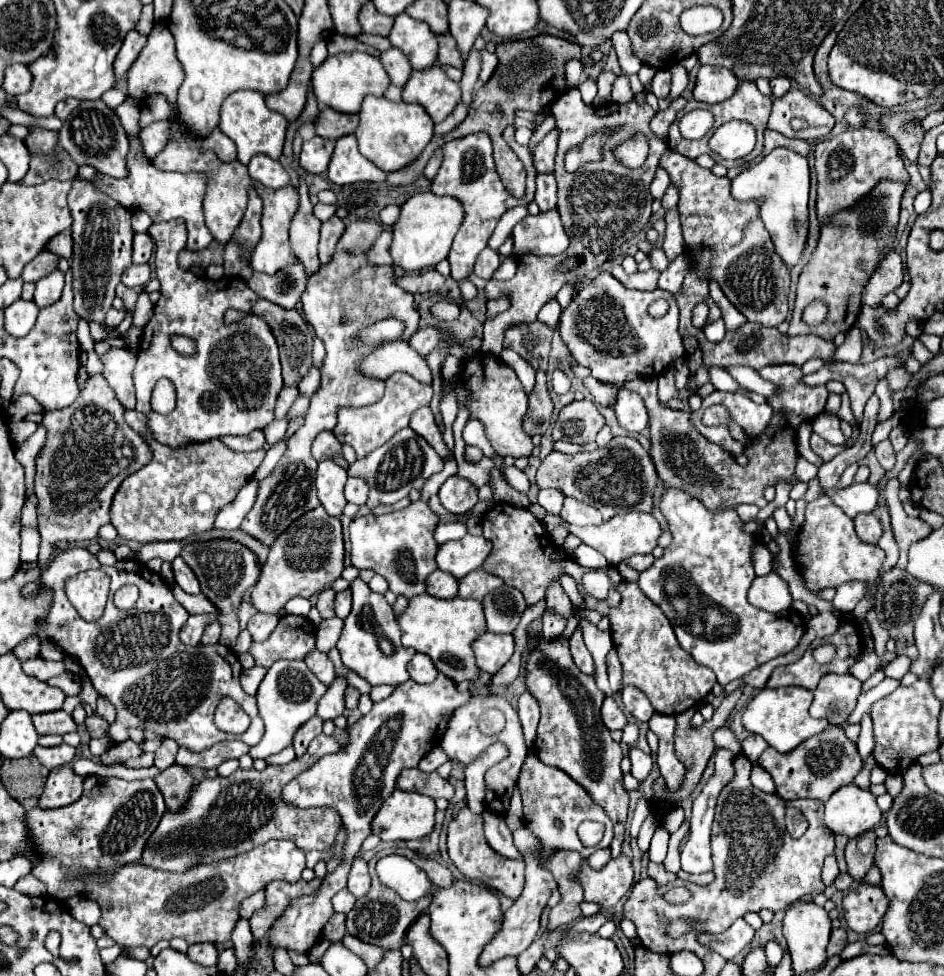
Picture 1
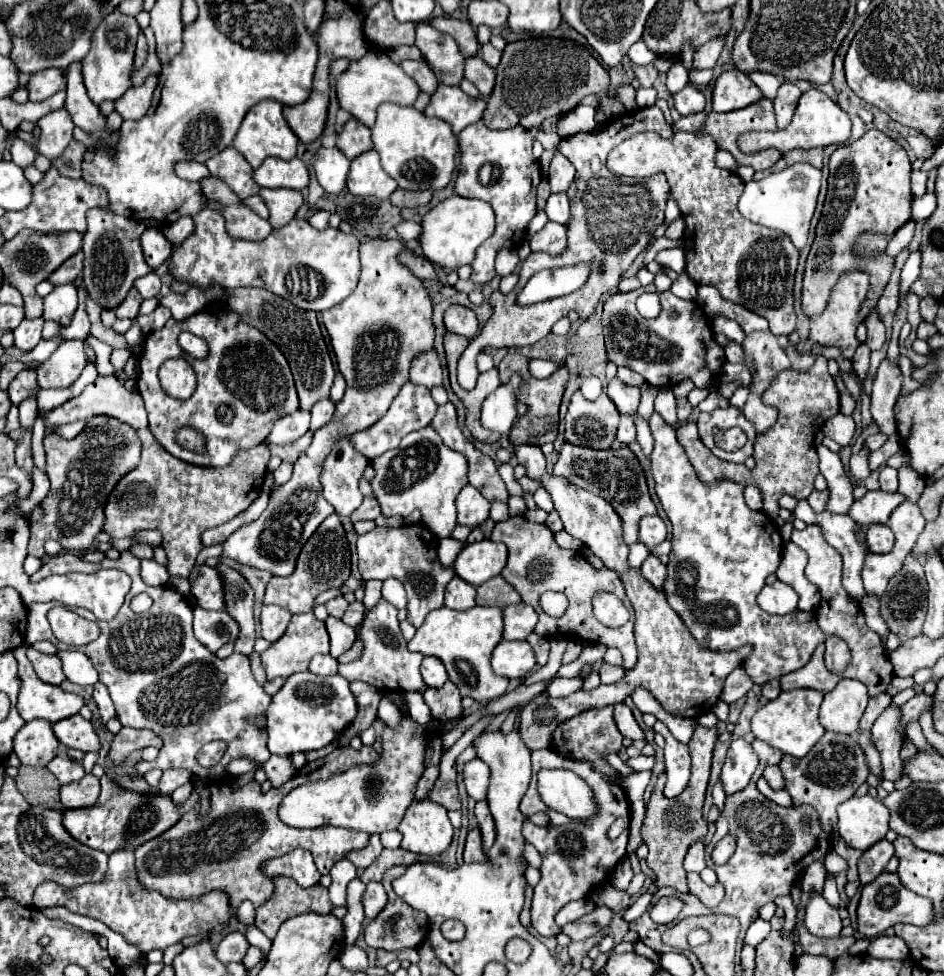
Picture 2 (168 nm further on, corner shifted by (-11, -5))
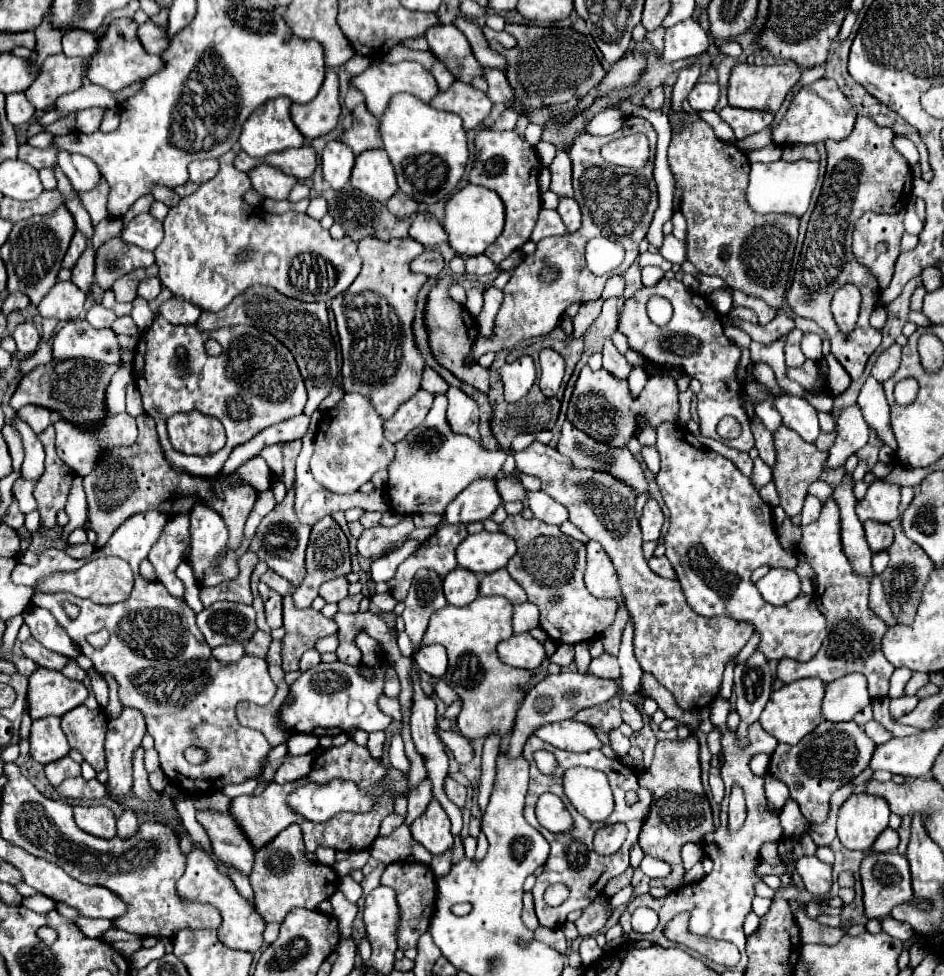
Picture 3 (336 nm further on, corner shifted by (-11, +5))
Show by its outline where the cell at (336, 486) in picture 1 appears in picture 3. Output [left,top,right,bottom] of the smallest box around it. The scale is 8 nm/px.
[311,394,395,494]

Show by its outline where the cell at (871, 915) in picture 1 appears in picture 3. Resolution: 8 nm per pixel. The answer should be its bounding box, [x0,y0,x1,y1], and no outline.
[861,852,913,920]

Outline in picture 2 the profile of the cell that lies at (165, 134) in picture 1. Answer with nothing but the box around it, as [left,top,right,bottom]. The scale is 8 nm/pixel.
[175,162,209,182]

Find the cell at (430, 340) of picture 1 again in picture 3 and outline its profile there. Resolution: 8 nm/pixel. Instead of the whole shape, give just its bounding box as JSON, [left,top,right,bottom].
[421,368,449,396]

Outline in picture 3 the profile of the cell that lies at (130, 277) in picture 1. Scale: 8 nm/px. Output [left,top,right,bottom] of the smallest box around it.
[137,278,161,302]

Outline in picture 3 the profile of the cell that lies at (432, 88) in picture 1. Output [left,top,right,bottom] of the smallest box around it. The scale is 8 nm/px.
[431,80,493,130]

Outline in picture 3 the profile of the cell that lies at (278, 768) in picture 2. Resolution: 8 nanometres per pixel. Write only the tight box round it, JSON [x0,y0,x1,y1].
[275,754,313,784]

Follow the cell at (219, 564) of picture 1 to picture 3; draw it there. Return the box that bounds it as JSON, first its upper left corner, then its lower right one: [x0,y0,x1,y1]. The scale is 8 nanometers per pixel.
[245,630,271,658]

